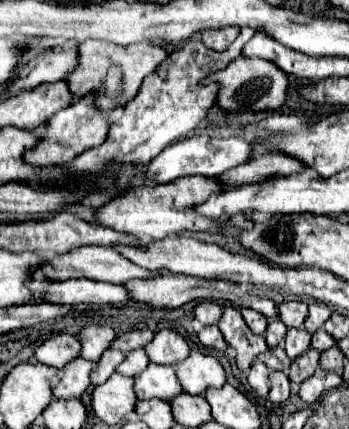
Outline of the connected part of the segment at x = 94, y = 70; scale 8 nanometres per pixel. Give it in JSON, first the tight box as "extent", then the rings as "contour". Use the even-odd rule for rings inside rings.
{"extent":[66,39,166,111],"contour":[[[90,39],[78,43],[78,65],[66,77],[66,83],[74,97],[84,97],[92,93],[98,109],[112,111],[116,107],[124,107],[130,99],[134,99],[144,77],[154,73],[154,69],[164,59],[166,59],[166,51],[152,45],[150,41],[132,43],[132,45],[114,45],[114,43]]]}

